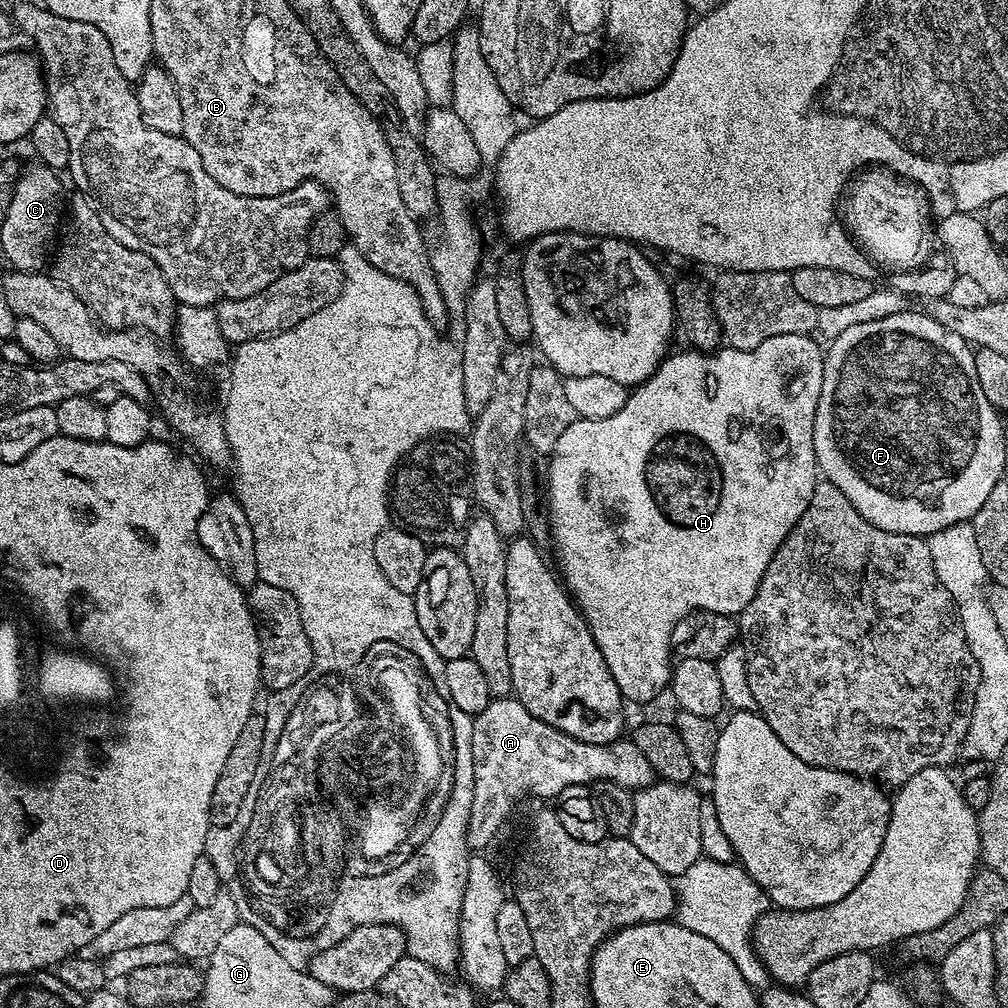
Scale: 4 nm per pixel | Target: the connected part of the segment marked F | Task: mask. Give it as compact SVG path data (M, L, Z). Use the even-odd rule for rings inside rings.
M909 310L894 314L890 318L882 318L882 322L862 322L862 326L850 326L850 330L844 331L843 334L838 334L838 338L831 341L829 348L832 349L827 349L824 358L822 394L818 398L818 410L814 418L814 454L816 455L816 467L822 473L823 479L830 481L834 486L838 486L838 490L842 490L842 494L846 494L846 498L850 498L850 502L854 502L854 510L858 510L858 514L862 514L862 518L866 518L866 522L870 522L874 526L894 534L910 534L911 536L927 538L933 536L938 530L946 530L955 524L971 521L972 516L978 514L978 510L982 510L982 502L986 502L986 497L990 495L990 490L994 490L994 486L1001 483L1003 476L1000 475L1004 472L1004 428L1000 425L1002 416L982 394L982 389L978 384L978 375L975 373L975 351L973 345L969 344L958 334L954 334L954 330L946 330L946 326L942 326L936 321L935 315L928 314L928 316L923 316L920 312Z

